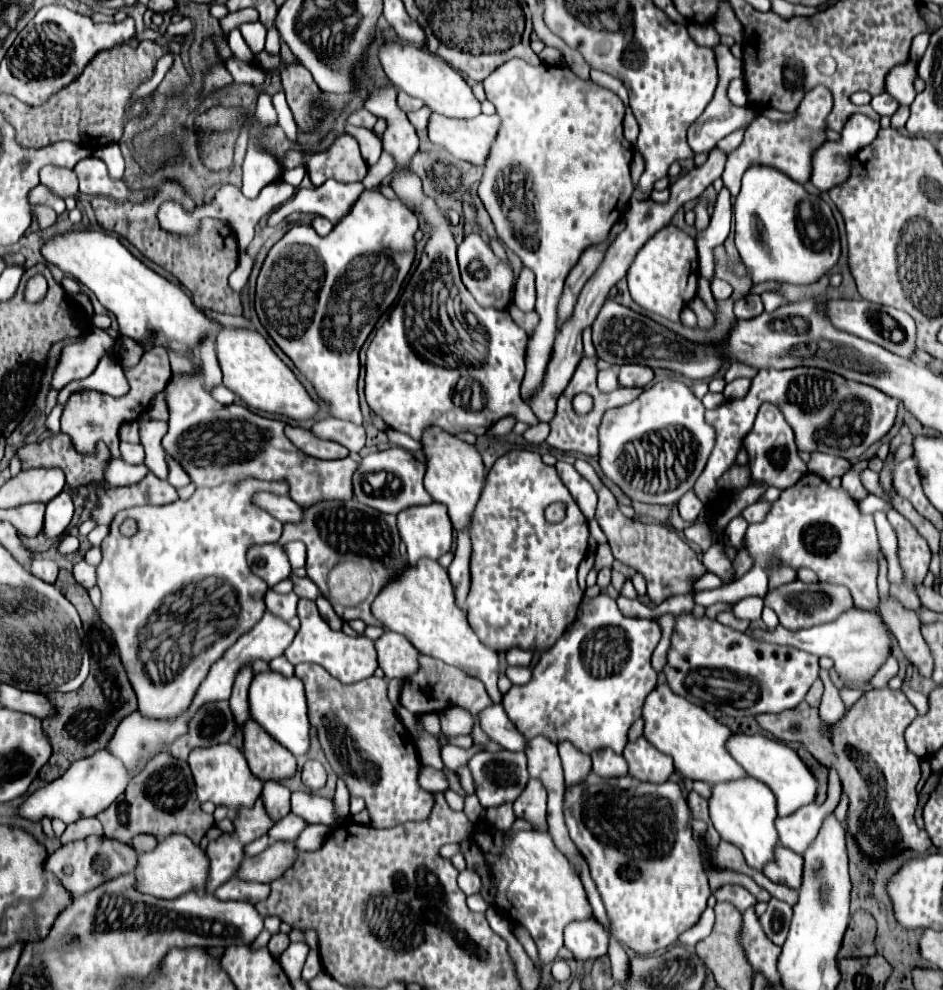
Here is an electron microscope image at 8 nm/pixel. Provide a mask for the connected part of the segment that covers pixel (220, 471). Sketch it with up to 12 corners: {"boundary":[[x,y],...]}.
{"boundary":[[166,385],[166,455],[196,487],[286,481],[300,507],[352,499],[350,457],[324,461],[286,423]]}

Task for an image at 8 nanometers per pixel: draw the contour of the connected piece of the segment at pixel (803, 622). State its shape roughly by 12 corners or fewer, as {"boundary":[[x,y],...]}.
{"boundary":[[800,579],[768,591],[764,605],[790,631],[838,619],[850,591]]}

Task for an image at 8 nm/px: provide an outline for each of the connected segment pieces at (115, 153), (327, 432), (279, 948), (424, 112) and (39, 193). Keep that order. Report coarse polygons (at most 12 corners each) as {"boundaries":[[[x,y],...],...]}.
{"boundaries":[[[116,141],[100,145],[92,155],[108,165],[110,177],[124,173]],[[342,419],[314,423],[314,435],[358,453],[366,443],[362,425]],[[272,935],[268,949],[280,955],[290,945],[288,935]],[[424,105],[408,113],[410,123],[420,131],[428,127],[432,111]],[[38,185],[30,191],[30,205],[52,207],[64,213],[64,199]]]}

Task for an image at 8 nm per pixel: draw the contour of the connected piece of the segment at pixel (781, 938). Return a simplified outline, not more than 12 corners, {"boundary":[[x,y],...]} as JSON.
{"boundary":[[770,899],[760,925],[782,945],[790,931],[792,907]]}

